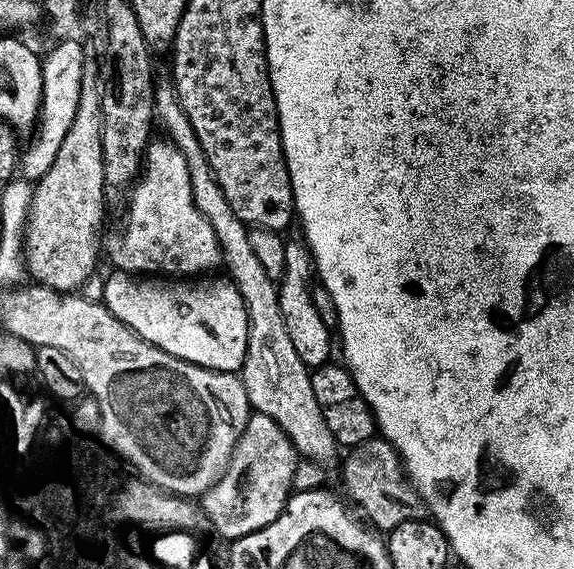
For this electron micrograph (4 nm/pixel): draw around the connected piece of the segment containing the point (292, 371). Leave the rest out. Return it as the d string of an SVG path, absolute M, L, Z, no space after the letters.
M160 80L156 84L155 113L156 120L161 121L167 131L165 133L168 140L185 157L194 204L213 227L214 237L220 247L222 268L227 269L226 274L239 290L243 304L247 306L247 352L241 368L241 378L248 404L258 414L271 417L287 434L292 446L302 458L304 455L315 463L331 463L336 458L336 462L340 458L341 448L333 433L329 433L325 417L321 417L321 405L317 405L317 397L313 397L311 371L293 349L289 333L285 329L281 309L278 308L279 289L276 280L271 279L265 269L261 269L261 261L253 255L247 238L248 228L233 213L232 207L228 205L226 197L216 184L208 159L197 141L188 117L180 107L174 86L168 80Z

